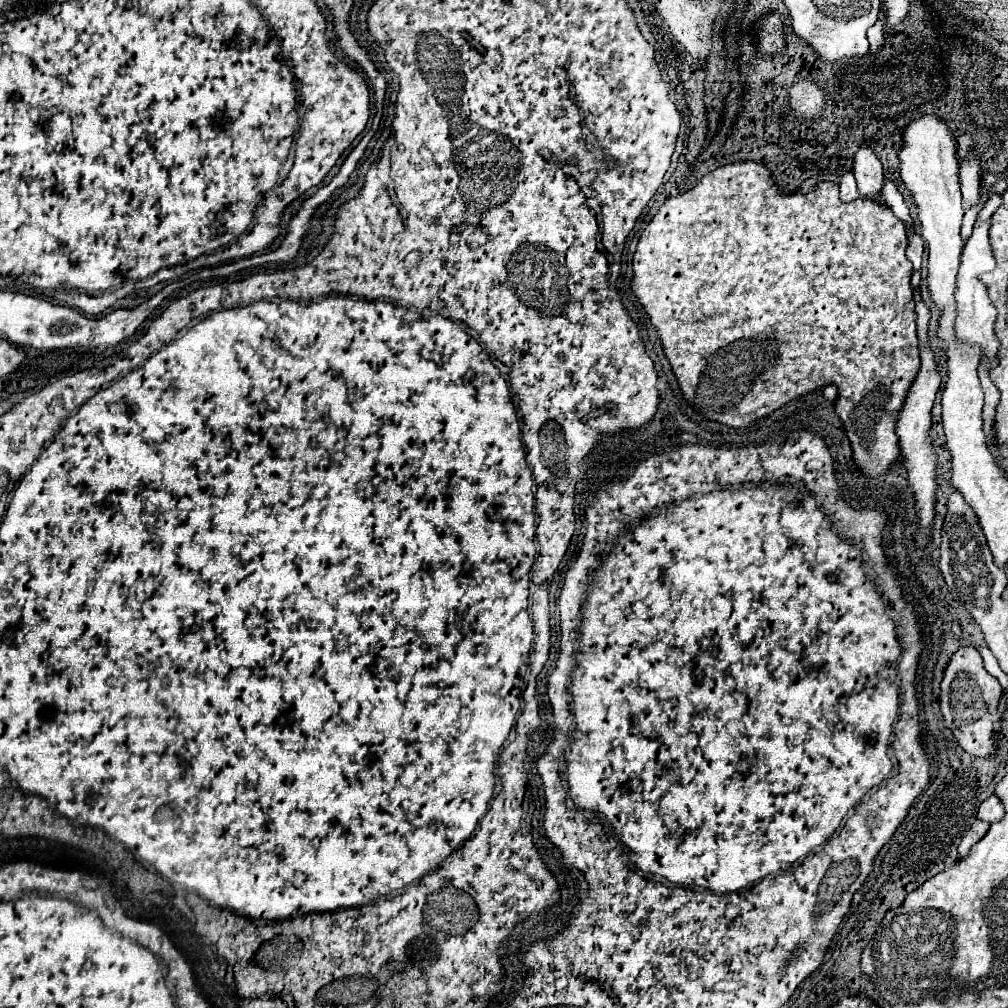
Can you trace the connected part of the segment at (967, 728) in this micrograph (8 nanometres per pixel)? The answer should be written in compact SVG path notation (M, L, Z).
M973 646L959 648L943 672L941 680L941 712L947 728L955 734L965 752L975 756L989 756L995 752L993 734L997 730L997 700L1001 698L1001 684L983 668L983 660Z

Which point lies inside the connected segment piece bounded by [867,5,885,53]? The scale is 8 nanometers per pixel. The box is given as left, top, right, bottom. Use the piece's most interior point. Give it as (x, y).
(875, 35)

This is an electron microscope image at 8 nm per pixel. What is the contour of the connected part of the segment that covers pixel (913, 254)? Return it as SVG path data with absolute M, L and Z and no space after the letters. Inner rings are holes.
M913 234L911 240L909 240L909 246L907 246L907 256L909 256L909 260L913 264L914 271L918 271L921 268L924 251L925 245L923 240L917 234Z

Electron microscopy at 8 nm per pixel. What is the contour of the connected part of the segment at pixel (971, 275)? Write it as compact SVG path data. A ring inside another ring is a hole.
M991 218L989 220L979 220L973 226L973 234L967 240L963 254L961 254L961 266L959 266L959 276L957 276L957 310L959 310L959 318L957 318L957 336L961 336L961 340L971 342L971 344L979 344L983 348L983 354L989 358L989 368L995 366L995 356L999 350L999 340L993 334L993 322L997 318L997 310L993 306L993 302L989 300L989 288L981 282L981 274L995 270L997 262L991 250L991 242L989 242L989 228L991 228Z

